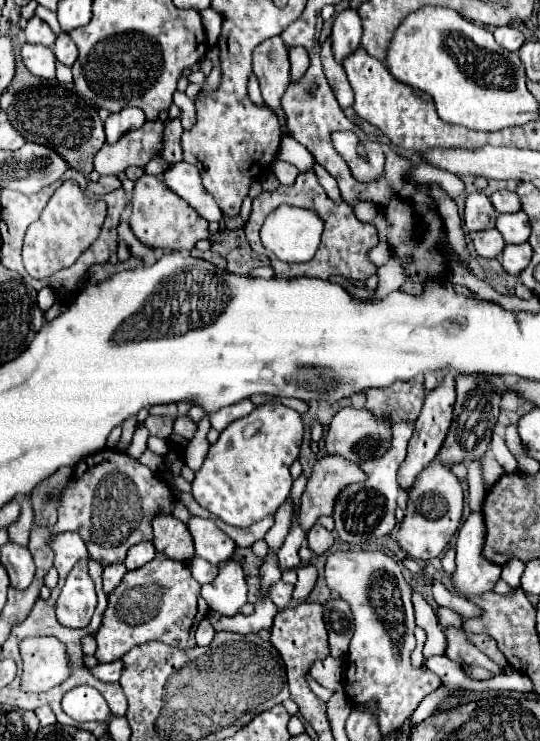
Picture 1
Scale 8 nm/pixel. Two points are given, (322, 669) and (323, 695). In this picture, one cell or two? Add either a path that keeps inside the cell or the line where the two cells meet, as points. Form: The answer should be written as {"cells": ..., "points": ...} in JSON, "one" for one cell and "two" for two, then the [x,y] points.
{"cells":"two","points":[[309,671],[310,674],[317,680],[317,682],[321,684],[321,686],[327,688],[327,690],[333,691],[334,693]]}

